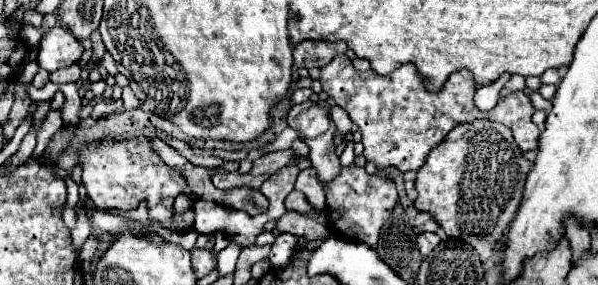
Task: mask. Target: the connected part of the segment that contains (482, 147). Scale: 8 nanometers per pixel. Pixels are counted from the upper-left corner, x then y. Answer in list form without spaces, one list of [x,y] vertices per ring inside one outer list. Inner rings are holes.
[[[487,119],[455,125],[445,141],[427,155],[423,169],[417,173],[415,189],[419,197],[415,207],[429,211],[449,237],[469,241],[481,261],[487,263],[493,257],[493,243],[501,239],[515,217],[531,169],[533,161],[525,159],[519,145],[515,145],[509,127]]]

